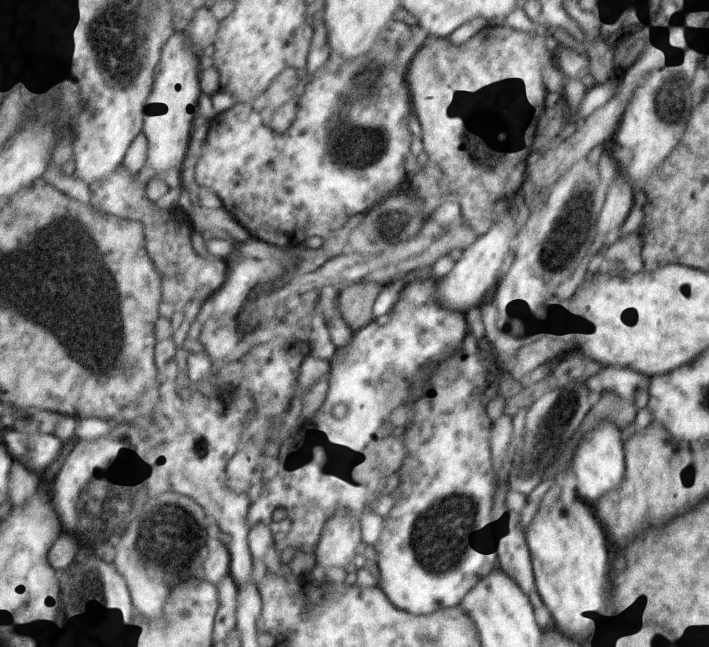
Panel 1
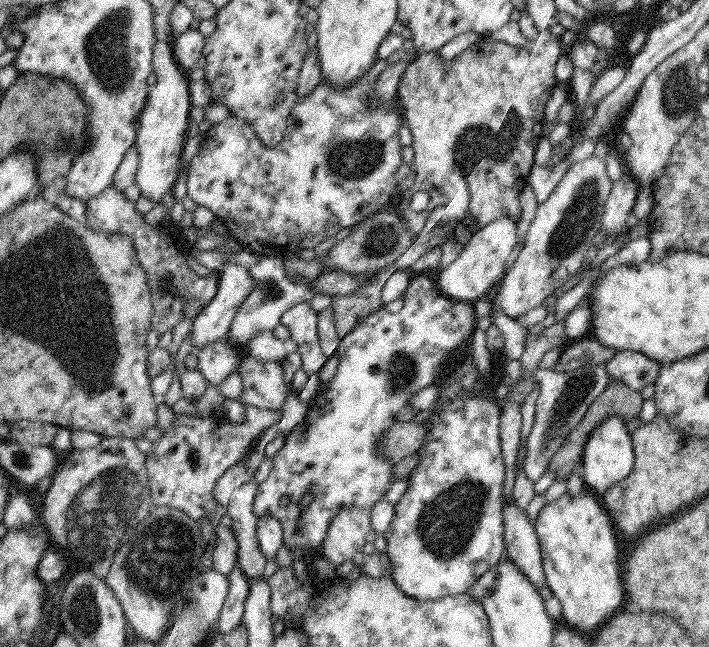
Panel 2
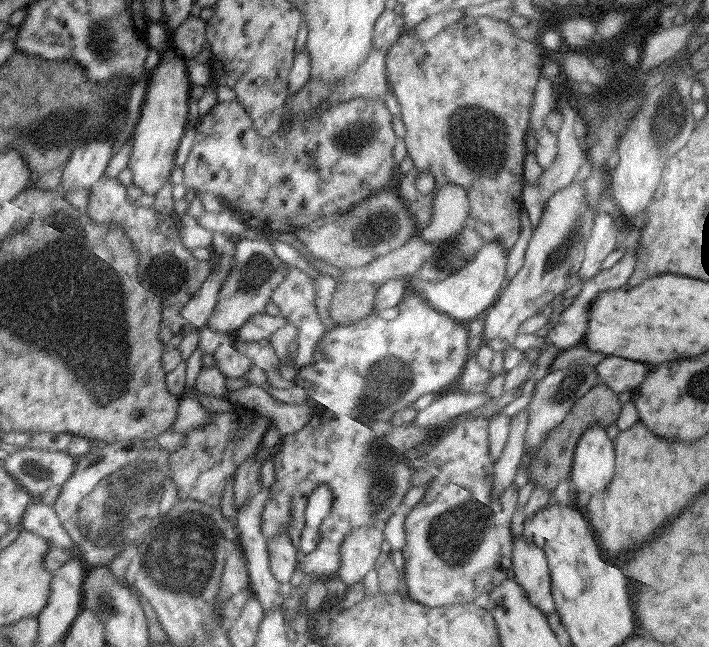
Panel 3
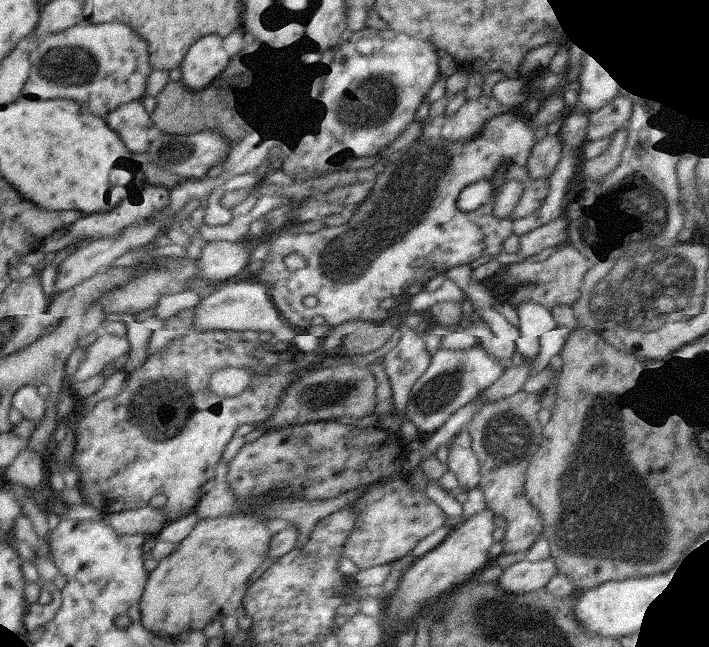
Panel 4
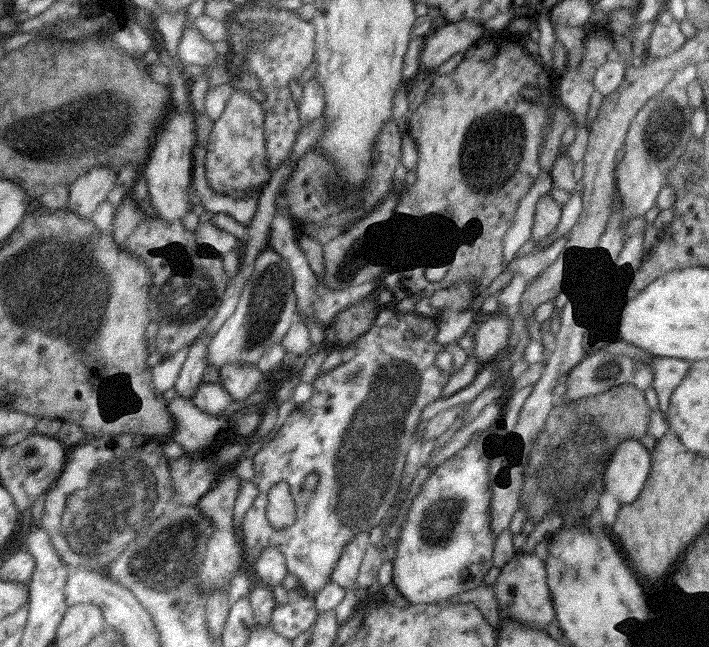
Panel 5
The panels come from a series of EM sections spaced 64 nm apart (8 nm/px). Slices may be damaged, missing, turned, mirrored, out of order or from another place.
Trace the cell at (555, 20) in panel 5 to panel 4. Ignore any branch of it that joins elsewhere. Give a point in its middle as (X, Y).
(28, 467)

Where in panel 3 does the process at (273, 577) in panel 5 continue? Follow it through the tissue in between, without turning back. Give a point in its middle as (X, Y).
(284, 559)

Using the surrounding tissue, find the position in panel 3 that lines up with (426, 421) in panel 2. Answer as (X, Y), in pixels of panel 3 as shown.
(412, 428)

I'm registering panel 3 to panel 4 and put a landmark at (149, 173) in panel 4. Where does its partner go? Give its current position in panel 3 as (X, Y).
(591, 350)

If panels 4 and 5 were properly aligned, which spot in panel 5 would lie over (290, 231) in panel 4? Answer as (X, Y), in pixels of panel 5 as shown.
(459, 382)

